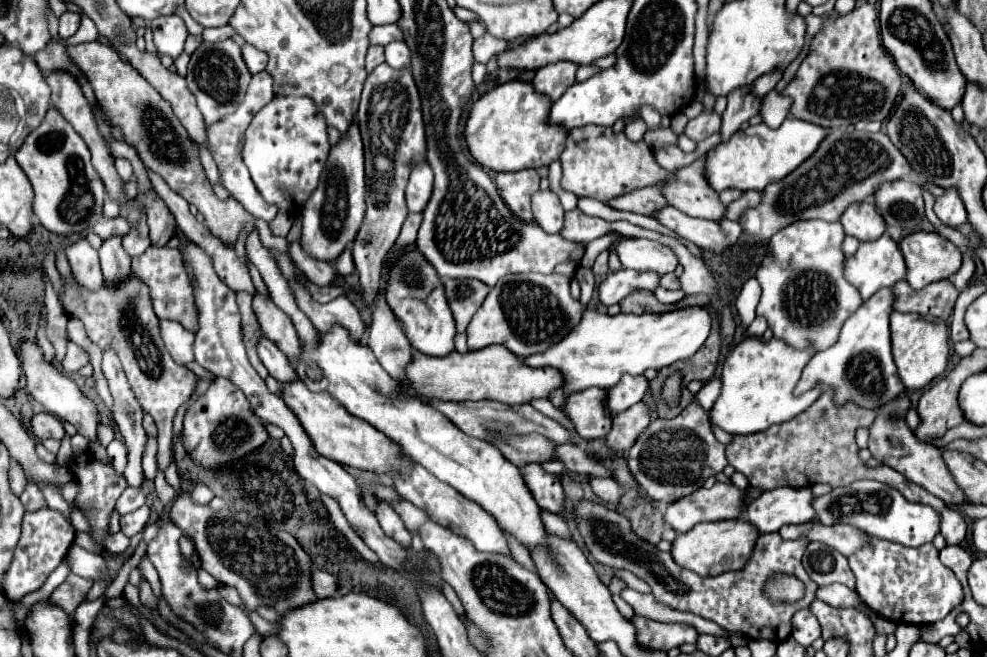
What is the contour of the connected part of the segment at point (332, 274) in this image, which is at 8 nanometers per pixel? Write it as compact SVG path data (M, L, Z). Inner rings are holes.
M299 241L289 243L289 253L291 259L295 261L295 265L315 283L315 285L333 285L337 279L337 271L333 265L325 265L325 261L313 261L313 257L305 257L305 253L301 253L301 245Z

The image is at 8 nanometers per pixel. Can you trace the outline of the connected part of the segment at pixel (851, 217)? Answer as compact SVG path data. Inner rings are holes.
M873 201L849 205L849 209L841 215L841 223L845 233L857 237L859 241L873 241L885 233L885 221Z

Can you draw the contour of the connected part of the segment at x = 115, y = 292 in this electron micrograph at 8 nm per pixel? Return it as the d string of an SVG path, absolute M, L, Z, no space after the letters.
M133 275L129 281L121 283L117 289L109 289L107 285L103 285L99 291L87 291L83 287L77 287L73 289L69 283L65 283L65 293L61 297L61 303L63 303L63 309L67 311L67 315L71 317L79 317L87 329L87 337L99 345L101 349L105 349L107 345L113 345L113 349L117 349L119 357L121 357L121 363L123 363L123 369L125 369L125 375L129 379L129 385L139 401L139 405L143 407L145 413L149 413L159 429L159 451L157 451L157 465L159 465L159 471L167 471L167 467L171 465L173 461L173 453L171 453L171 439L173 439L173 417L177 413L177 409L191 397L193 389L195 389L195 375L183 367L183 365L177 365L171 357L169 357L169 351L165 349L163 341L161 341L161 335L159 335L159 329L157 329L157 315L153 313L153 307L149 305L149 291L145 289L145 285L141 285L141 281L137 281L137 277Z

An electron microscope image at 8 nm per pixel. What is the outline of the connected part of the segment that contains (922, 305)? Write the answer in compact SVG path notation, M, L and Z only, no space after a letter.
M943 279L915 291L907 281L897 281L895 291L895 311L899 313L919 313L939 317L943 321L953 313L953 305L959 297L959 291L951 281Z

